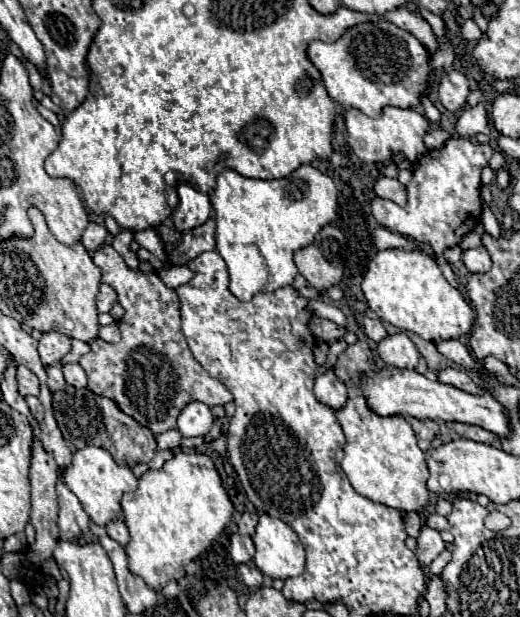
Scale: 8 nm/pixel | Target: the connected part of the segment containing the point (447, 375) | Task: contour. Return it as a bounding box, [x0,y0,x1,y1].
[439,368,481,394]

